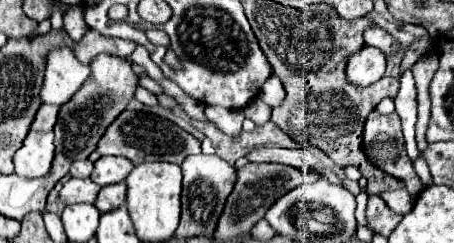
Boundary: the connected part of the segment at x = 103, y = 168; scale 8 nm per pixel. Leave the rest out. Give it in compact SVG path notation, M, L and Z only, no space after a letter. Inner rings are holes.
M102 156L94 164L92 180L100 186L116 184L116 182L126 180L126 176L132 172L132 168L134 168L134 164L122 156Z

